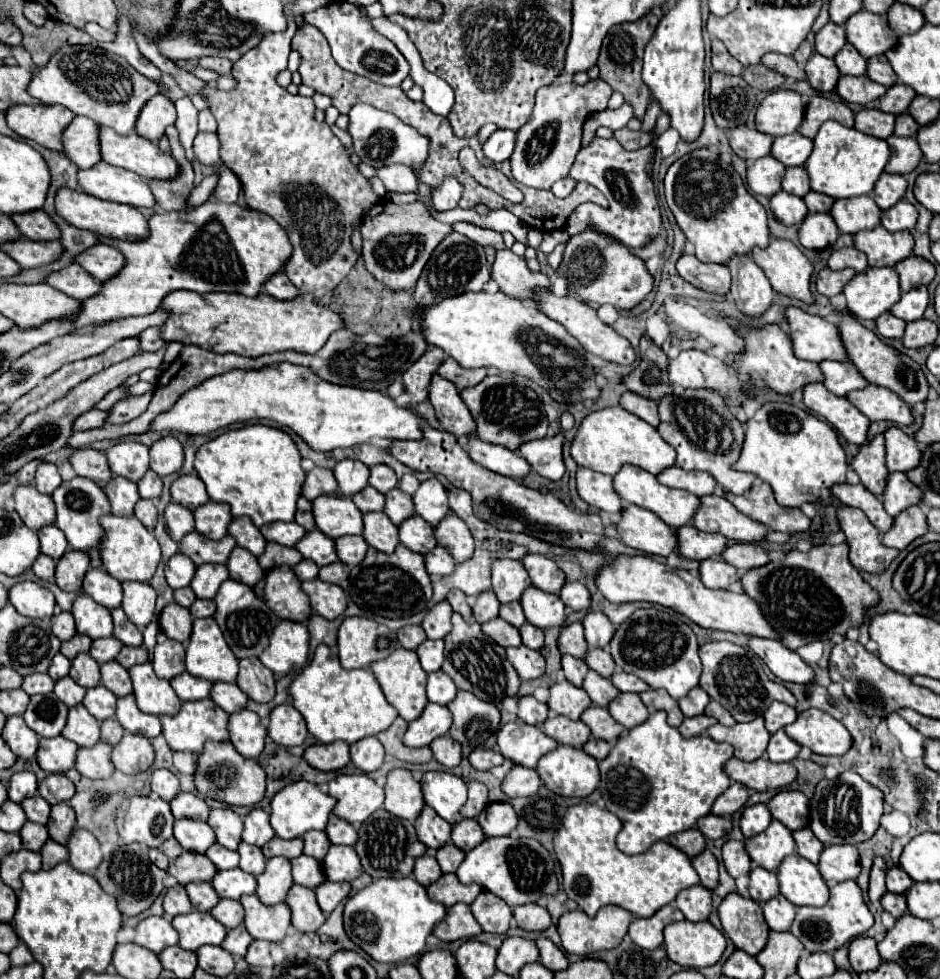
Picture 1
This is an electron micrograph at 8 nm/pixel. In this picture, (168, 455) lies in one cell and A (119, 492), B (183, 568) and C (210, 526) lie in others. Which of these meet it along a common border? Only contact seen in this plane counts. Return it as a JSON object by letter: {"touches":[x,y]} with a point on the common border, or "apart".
{"A":"apart","B":"apart","C":"apart"}

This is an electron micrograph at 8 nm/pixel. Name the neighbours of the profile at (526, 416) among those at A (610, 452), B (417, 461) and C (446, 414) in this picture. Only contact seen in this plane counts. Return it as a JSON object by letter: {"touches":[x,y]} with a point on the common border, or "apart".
{"A":"apart","B":"apart","C":{"touches":[469,410]}}

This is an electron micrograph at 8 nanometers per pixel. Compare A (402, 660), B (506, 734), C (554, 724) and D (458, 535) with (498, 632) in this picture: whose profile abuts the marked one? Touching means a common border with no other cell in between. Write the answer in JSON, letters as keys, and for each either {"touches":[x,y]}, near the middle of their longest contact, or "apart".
{"A":"apart","B":"apart","C":"apart","D":"apart"}

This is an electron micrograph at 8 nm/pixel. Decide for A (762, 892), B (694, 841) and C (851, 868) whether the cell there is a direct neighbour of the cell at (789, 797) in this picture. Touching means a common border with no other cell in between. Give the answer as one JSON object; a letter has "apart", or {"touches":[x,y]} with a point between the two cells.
{"A":"apart","B":"apart","C":"apart"}

